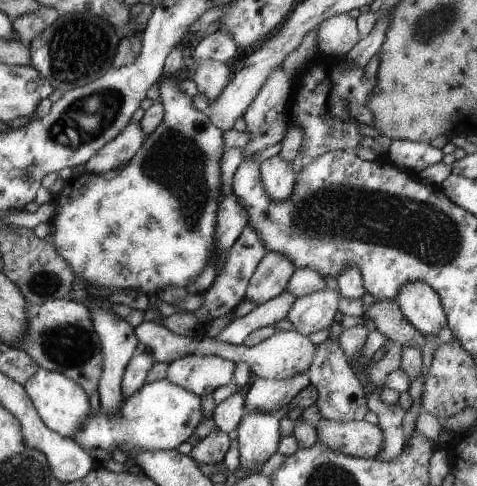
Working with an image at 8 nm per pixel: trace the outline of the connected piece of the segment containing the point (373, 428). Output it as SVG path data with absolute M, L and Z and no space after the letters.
M322 418L316 426L316 436L328 448L359 459L376 459L376 453L383 449L380 427L364 421L339 423Z

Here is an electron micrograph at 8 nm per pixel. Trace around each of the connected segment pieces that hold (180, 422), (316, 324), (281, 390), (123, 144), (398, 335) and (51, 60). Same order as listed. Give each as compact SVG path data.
M163 379L149 382L149 384L144 383L143 387L139 388L132 396L122 398L122 404L118 407L116 413L103 411L100 407L93 414L89 412L82 424L73 432L71 438L87 452L99 448L99 450L109 453L110 456L115 449L127 455L131 455L135 450L140 452L172 450L177 449L181 443L187 441L194 433L195 428L201 423L201 420L200 397Z
M325 288L313 293L297 297L291 304L286 319L296 332L307 336L323 328L329 327L338 311L341 296L337 290Z
M307 372L287 379L263 379L251 382L244 399L244 414L248 410L275 411L293 399L293 396L309 385Z
M129 122L114 140L105 144L83 164L85 171L100 174L114 170L122 162L128 162L141 147L145 136L138 122Z
M394 299L373 300L373 304L365 310L363 317L369 327L374 328L393 343L422 349L424 336L404 320Z
M89 12L64 13L28 45L30 66L46 77L53 89L69 91L95 81L112 67L121 32L106 19Z

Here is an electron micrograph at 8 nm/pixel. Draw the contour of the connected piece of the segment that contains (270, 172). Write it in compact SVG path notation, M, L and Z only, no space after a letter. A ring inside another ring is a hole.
M278 154L259 166L263 191L271 201L285 201L294 188L292 164L278 158Z

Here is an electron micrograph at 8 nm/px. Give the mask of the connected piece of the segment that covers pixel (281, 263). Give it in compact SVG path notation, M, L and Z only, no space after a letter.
M267 251L250 275L244 298L260 305L285 291L295 268L282 253Z

